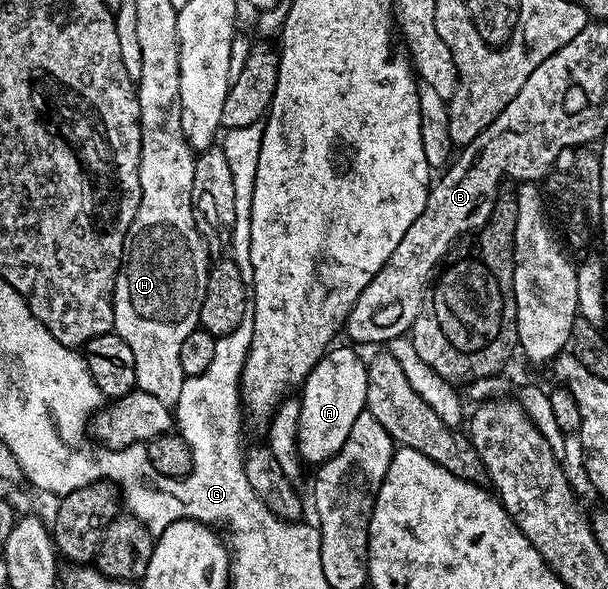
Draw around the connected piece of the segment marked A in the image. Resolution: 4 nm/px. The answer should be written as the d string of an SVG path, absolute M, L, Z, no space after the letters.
M331 349L312 368L306 381L300 387L300 418L298 448L307 463L321 464L348 440L356 416L366 409L366 368L367 363L354 350Z

